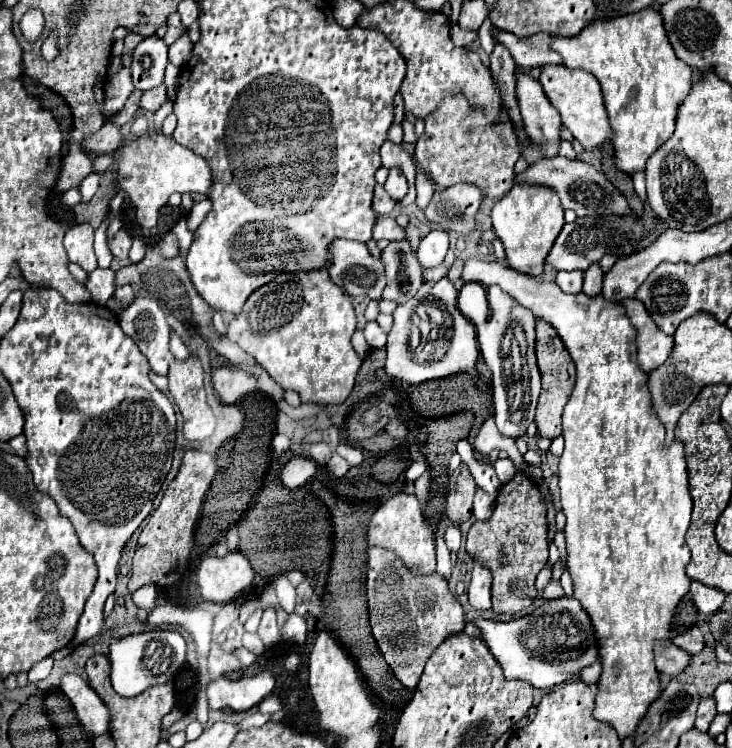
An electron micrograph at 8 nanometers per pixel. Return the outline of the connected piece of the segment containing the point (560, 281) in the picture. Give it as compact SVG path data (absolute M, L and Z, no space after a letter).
M558 271L554 281L556 285L566 291L566 293L578 293L582 291L582 279L584 279L584 271L572 271L572 273L562 273Z

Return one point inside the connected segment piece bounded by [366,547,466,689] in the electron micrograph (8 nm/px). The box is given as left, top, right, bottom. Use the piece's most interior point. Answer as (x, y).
(409, 617)

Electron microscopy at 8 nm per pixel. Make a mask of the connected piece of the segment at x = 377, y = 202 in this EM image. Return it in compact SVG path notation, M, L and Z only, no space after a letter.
M376 185L376 191L374 191L374 201L372 201L372 209L376 215L388 215L392 209L394 209L396 201L390 199L390 195L384 191L382 185Z

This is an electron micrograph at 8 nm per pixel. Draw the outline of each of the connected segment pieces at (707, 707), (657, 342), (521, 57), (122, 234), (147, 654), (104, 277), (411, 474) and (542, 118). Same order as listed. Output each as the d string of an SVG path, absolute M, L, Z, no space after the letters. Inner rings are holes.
M702 697L700 705L698 705L694 727L698 731L708 731L708 725L714 719L714 715L716 715L716 703L714 703L714 699L712 697Z
M624 299L630 323L638 331L638 361L644 371L654 371L660 367L674 349L674 337L666 335L648 315L646 307L638 299Z
M492 29L492 35L506 45L506 49L512 53L514 61L522 69L532 69L532 67L544 67L550 63L562 63L562 57L550 49L550 39L552 35L546 33L536 33L530 37L518 37L514 33L498 31Z
M121 228L116 237L112 241L108 241L110 245L110 251L114 257L118 259L126 259L128 257L128 251L130 251L133 238L125 228Z
M148 631L140 635L130 635L124 639L114 639L110 643L110 665L112 665L112 687L122 697L136 697L142 691L172 683L176 673L186 661L186 643L178 631Z
M96 269L88 273L88 283L86 289L90 291L94 303L104 305L116 289L116 273L112 269Z
M414 461L405 470L405 478L407 481L415 481L427 469L428 469L428 464L426 461Z
M516 71L516 97L526 133L532 139L538 139L538 143L554 143L554 147L550 147L550 157L556 157L562 123L556 107L548 101L538 79L534 79L530 73Z

